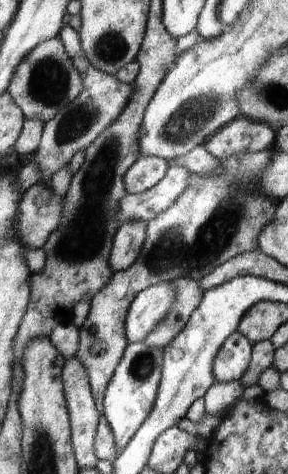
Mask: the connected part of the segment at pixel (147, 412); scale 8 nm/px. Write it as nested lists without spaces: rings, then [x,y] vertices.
[[[146,342],[129,344],[125,358],[118,366],[113,381],[110,382],[105,397],[105,406],[102,410],[102,413],[108,417],[112,424],[112,431],[116,435],[120,455],[126,451],[126,447],[133,441],[134,435],[153,414],[160,395],[164,367],[165,349],[154,347]]]

